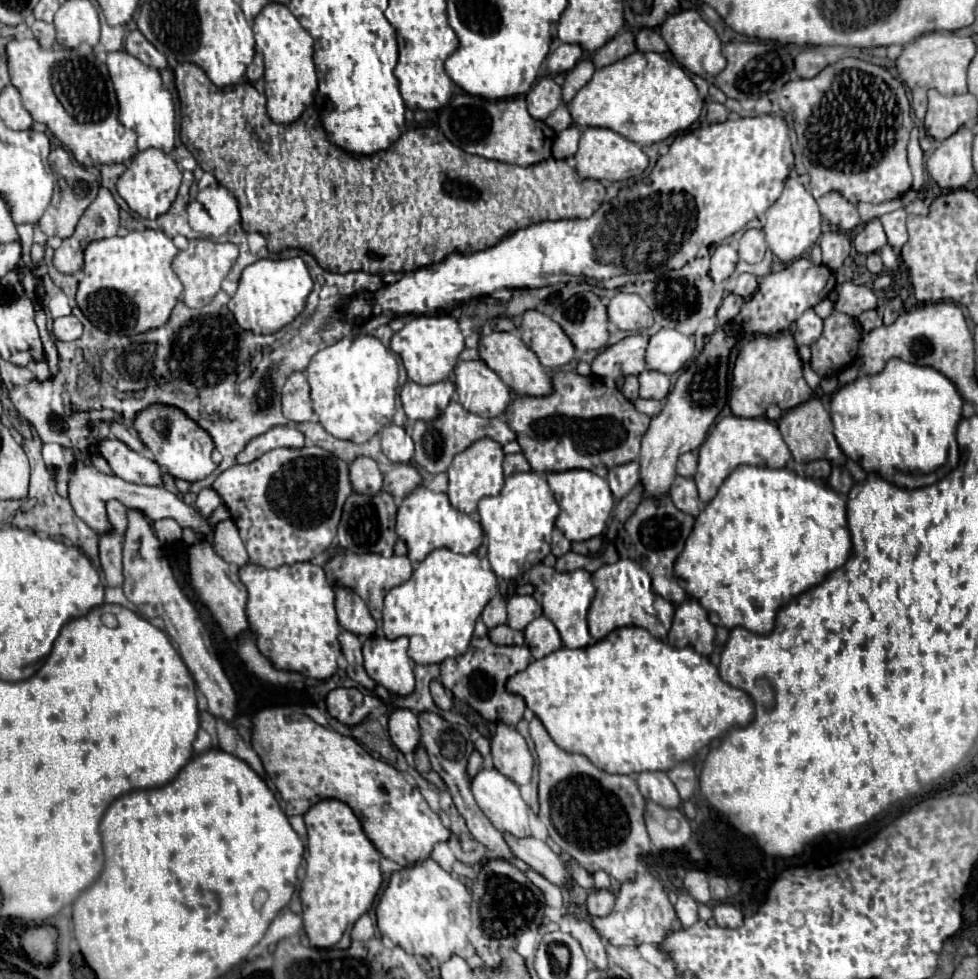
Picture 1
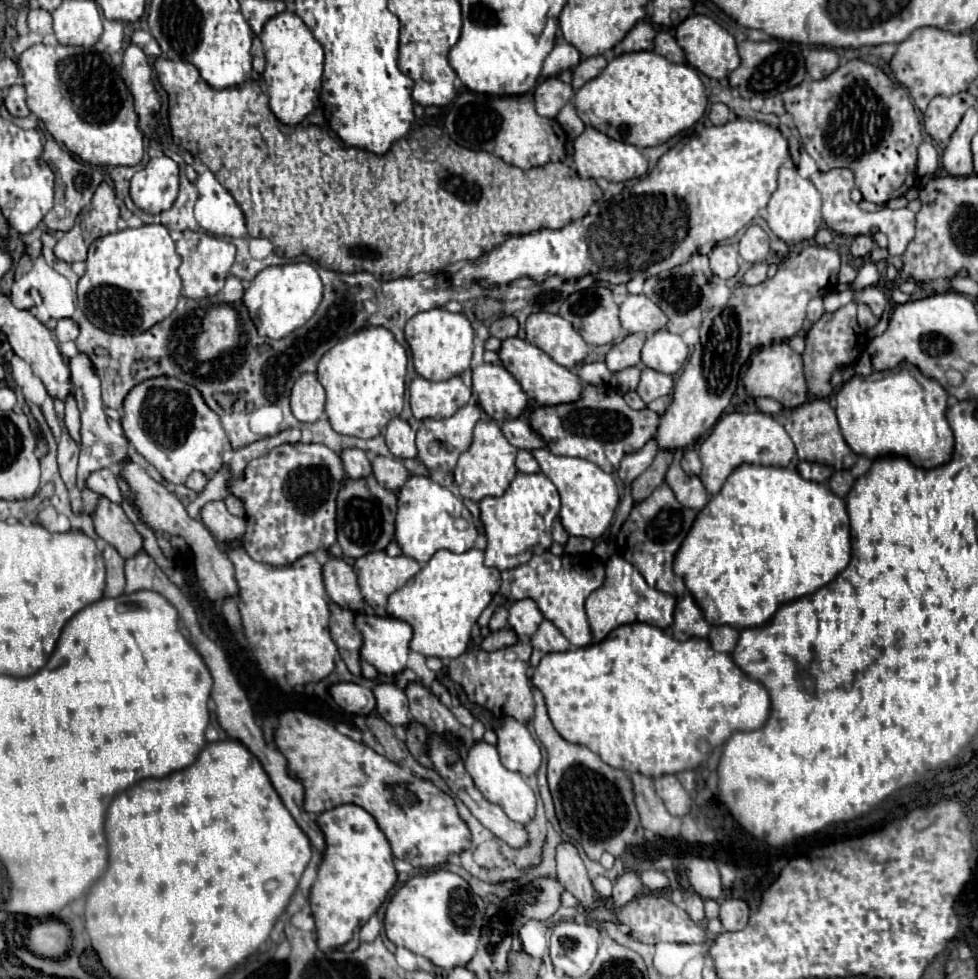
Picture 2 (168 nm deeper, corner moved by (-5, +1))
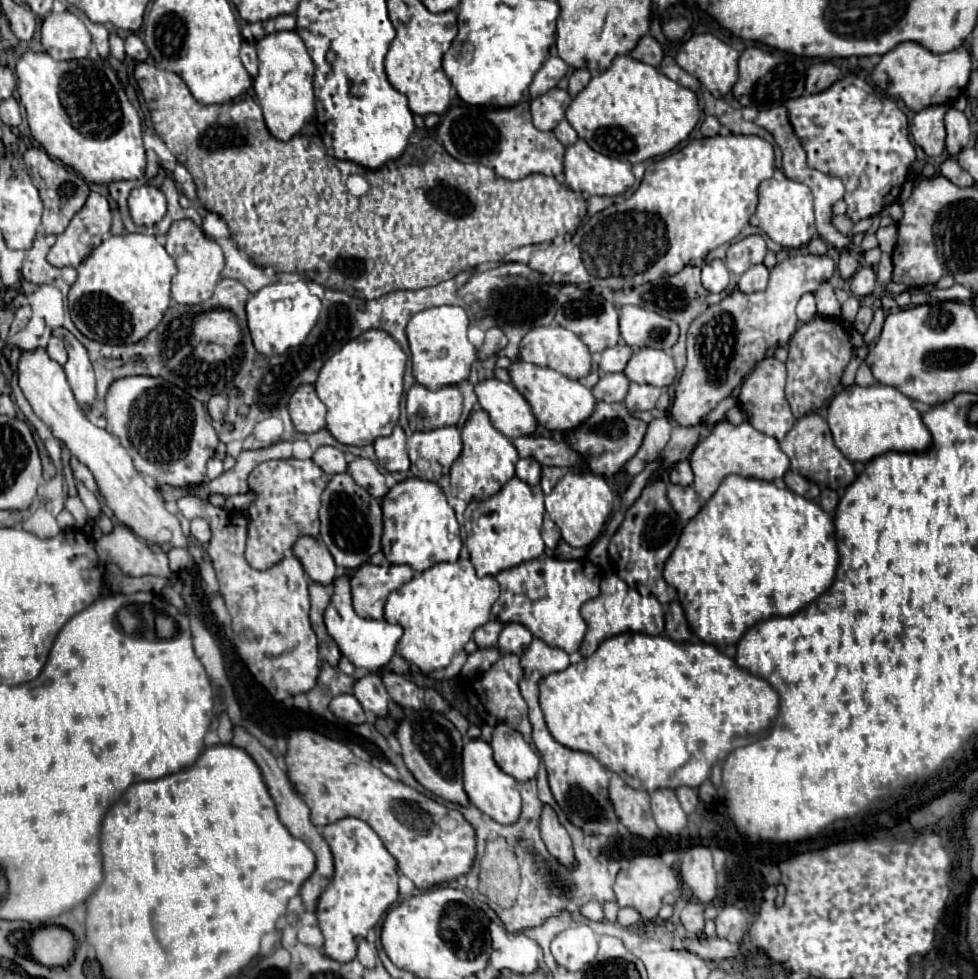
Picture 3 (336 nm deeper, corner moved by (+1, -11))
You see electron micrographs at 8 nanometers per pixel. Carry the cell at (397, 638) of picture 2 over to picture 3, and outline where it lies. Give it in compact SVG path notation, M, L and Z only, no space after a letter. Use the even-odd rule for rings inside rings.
M338 575L332 583L334 593L330 599L328 609L324 611L324 625L328 635L336 641L340 653L350 659L350 663L360 669L360 671L380 671L386 667L390 657L396 651L396 645L402 637L402 627L400 625L390 625L388 621L376 621L376 619L364 619L356 615L352 607L352 595L350 595L350 577L348 575Z

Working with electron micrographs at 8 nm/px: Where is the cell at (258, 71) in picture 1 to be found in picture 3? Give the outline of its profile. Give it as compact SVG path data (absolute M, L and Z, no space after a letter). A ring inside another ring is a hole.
M248 41L242 43L242 49L240 49L240 57L242 57L242 63L246 67L246 71L256 77L258 75L258 59L256 59L256 47Z

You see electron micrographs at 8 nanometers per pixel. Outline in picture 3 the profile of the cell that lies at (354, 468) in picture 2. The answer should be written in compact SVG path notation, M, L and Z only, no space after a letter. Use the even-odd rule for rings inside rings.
M318 447L312 455L312 461L326 473L326 475L336 475L336 473L344 473L346 471L346 459L344 459L344 453L336 447Z

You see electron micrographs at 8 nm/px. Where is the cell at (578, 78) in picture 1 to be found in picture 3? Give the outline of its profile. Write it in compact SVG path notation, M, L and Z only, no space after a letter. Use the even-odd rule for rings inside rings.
M576 69L576 71L570 75L568 93L574 97L574 95L578 95L588 83L590 83L590 71L588 71L588 69Z

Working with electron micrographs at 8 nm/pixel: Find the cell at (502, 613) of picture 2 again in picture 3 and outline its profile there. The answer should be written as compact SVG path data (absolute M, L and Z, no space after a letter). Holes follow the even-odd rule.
M490 619L486 625L478 627L476 633L474 633L474 641L476 645L482 649L482 647L496 647L496 641L500 637L500 631L502 631L502 623L496 621L496 619Z

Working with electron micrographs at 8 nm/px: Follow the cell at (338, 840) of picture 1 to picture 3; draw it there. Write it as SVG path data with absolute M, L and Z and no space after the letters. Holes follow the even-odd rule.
M344 817L330 823L322 831L334 855L334 879L322 893L316 909L316 919L326 939L324 951L334 961L346 963L356 957L358 941L382 919L386 909L398 899L398 869L396 859L388 853L374 829L356 817Z

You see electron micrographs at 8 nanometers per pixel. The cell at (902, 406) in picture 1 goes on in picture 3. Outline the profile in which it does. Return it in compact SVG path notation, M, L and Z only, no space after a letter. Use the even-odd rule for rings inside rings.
M848 385L828 405L828 425L834 435L834 443L850 461L870 461L886 451L916 453L926 451L932 445L930 431L922 423L920 413L912 407L910 399L898 389L888 385Z

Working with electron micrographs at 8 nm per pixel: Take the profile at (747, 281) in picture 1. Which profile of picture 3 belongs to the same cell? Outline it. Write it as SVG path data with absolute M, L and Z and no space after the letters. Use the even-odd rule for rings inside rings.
M764 263L750 267L750 269L740 277L740 283L738 283L740 291L744 291L744 293L762 291L762 289L766 289L766 285L768 285L768 269L766 269Z

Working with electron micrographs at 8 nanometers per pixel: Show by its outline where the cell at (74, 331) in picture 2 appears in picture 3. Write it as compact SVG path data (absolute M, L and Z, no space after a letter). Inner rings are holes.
M50 337L50 343L48 343L48 347L46 347L46 353L48 353L48 357L54 359L56 363L60 363L60 365L66 363L66 349L64 349L62 339Z

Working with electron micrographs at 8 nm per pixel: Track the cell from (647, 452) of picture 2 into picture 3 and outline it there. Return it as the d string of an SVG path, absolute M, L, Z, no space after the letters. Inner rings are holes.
M652 419L648 423L648 431L644 435L644 441L642 441L642 447L638 449L638 453L626 463L624 471L634 477L638 475L650 461L654 461L660 451L664 449L664 445L668 443L670 439L670 431L672 431L672 425L668 419Z

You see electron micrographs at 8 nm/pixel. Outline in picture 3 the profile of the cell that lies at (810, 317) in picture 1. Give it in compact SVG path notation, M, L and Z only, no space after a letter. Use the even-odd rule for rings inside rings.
M812 293L802 295L802 299L798 301L798 307L796 307L796 313L798 313L800 323L806 323L816 317L816 301L814 301Z

